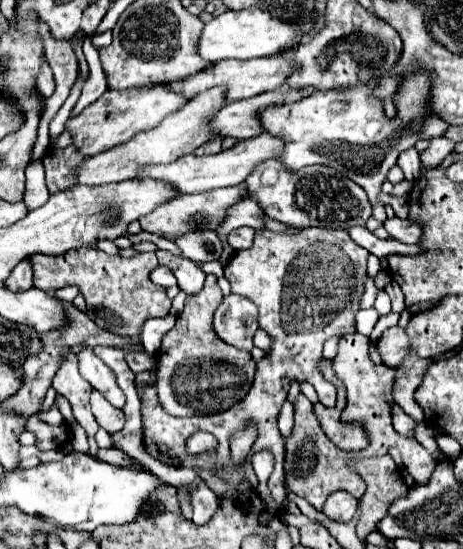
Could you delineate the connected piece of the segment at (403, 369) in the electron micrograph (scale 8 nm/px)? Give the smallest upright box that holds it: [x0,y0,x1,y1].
[392,355,432,424]

